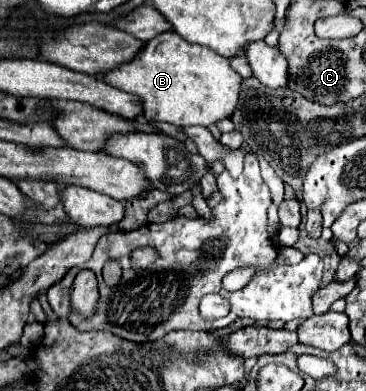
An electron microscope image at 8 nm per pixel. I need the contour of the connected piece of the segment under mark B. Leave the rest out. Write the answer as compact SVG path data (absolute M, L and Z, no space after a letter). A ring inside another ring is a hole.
M165 32L153 40L149 40L143 48L143 52L137 54L137 58L129 64L123 64L121 68L111 70L109 74L101 76L107 84L129 92L129 94L137 94L139 98L143 98L143 106L145 106L145 118L153 120L153 122L169 122L175 126L211 126L219 120L231 118L233 112L237 110L239 104L239 94L241 94L241 84L243 78L231 68L227 58L221 58L219 54L215 54L213 50L205 48L205 46L197 46L197 44L189 44L185 42L177 32Z

